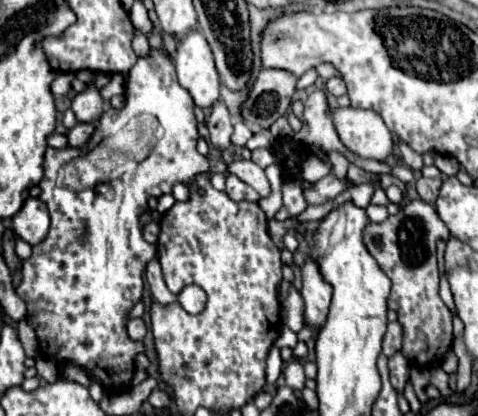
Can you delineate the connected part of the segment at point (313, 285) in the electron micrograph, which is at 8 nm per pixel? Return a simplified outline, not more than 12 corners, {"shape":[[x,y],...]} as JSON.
{"shape":[[314,258],[302,266],[304,324],[318,330],[328,316],[332,286]]}

